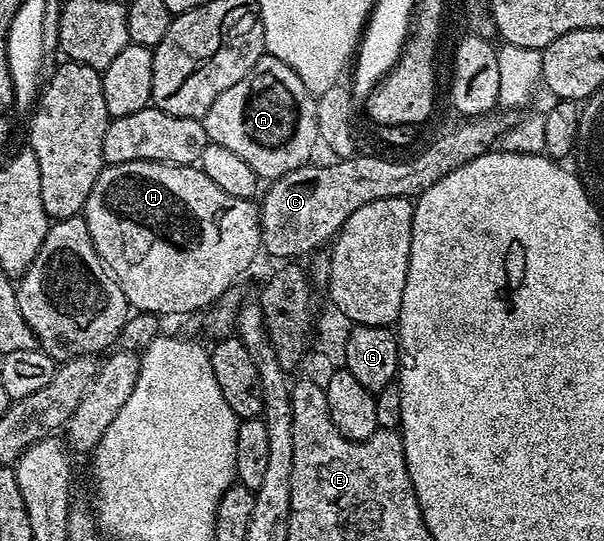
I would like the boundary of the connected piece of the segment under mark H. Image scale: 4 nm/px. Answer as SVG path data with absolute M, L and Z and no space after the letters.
M135 160L134 162L122 162L121 164L110 164L101 170L90 194L84 203L82 213L86 226L90 230L90 238L98 250L104 267L115 276L126 294L129 305L136 312L153 312L156 316L167 318L167 316L180 316L183 312L196 312L199 308L215 305L225 292L233 291L236 279L251 266L256 260L256 255L261 255L262 245L260 243L260 209L252 200L234 198L226 194L226 190L214 186L210 178L201 172L199 167L185 166L159 160Z

